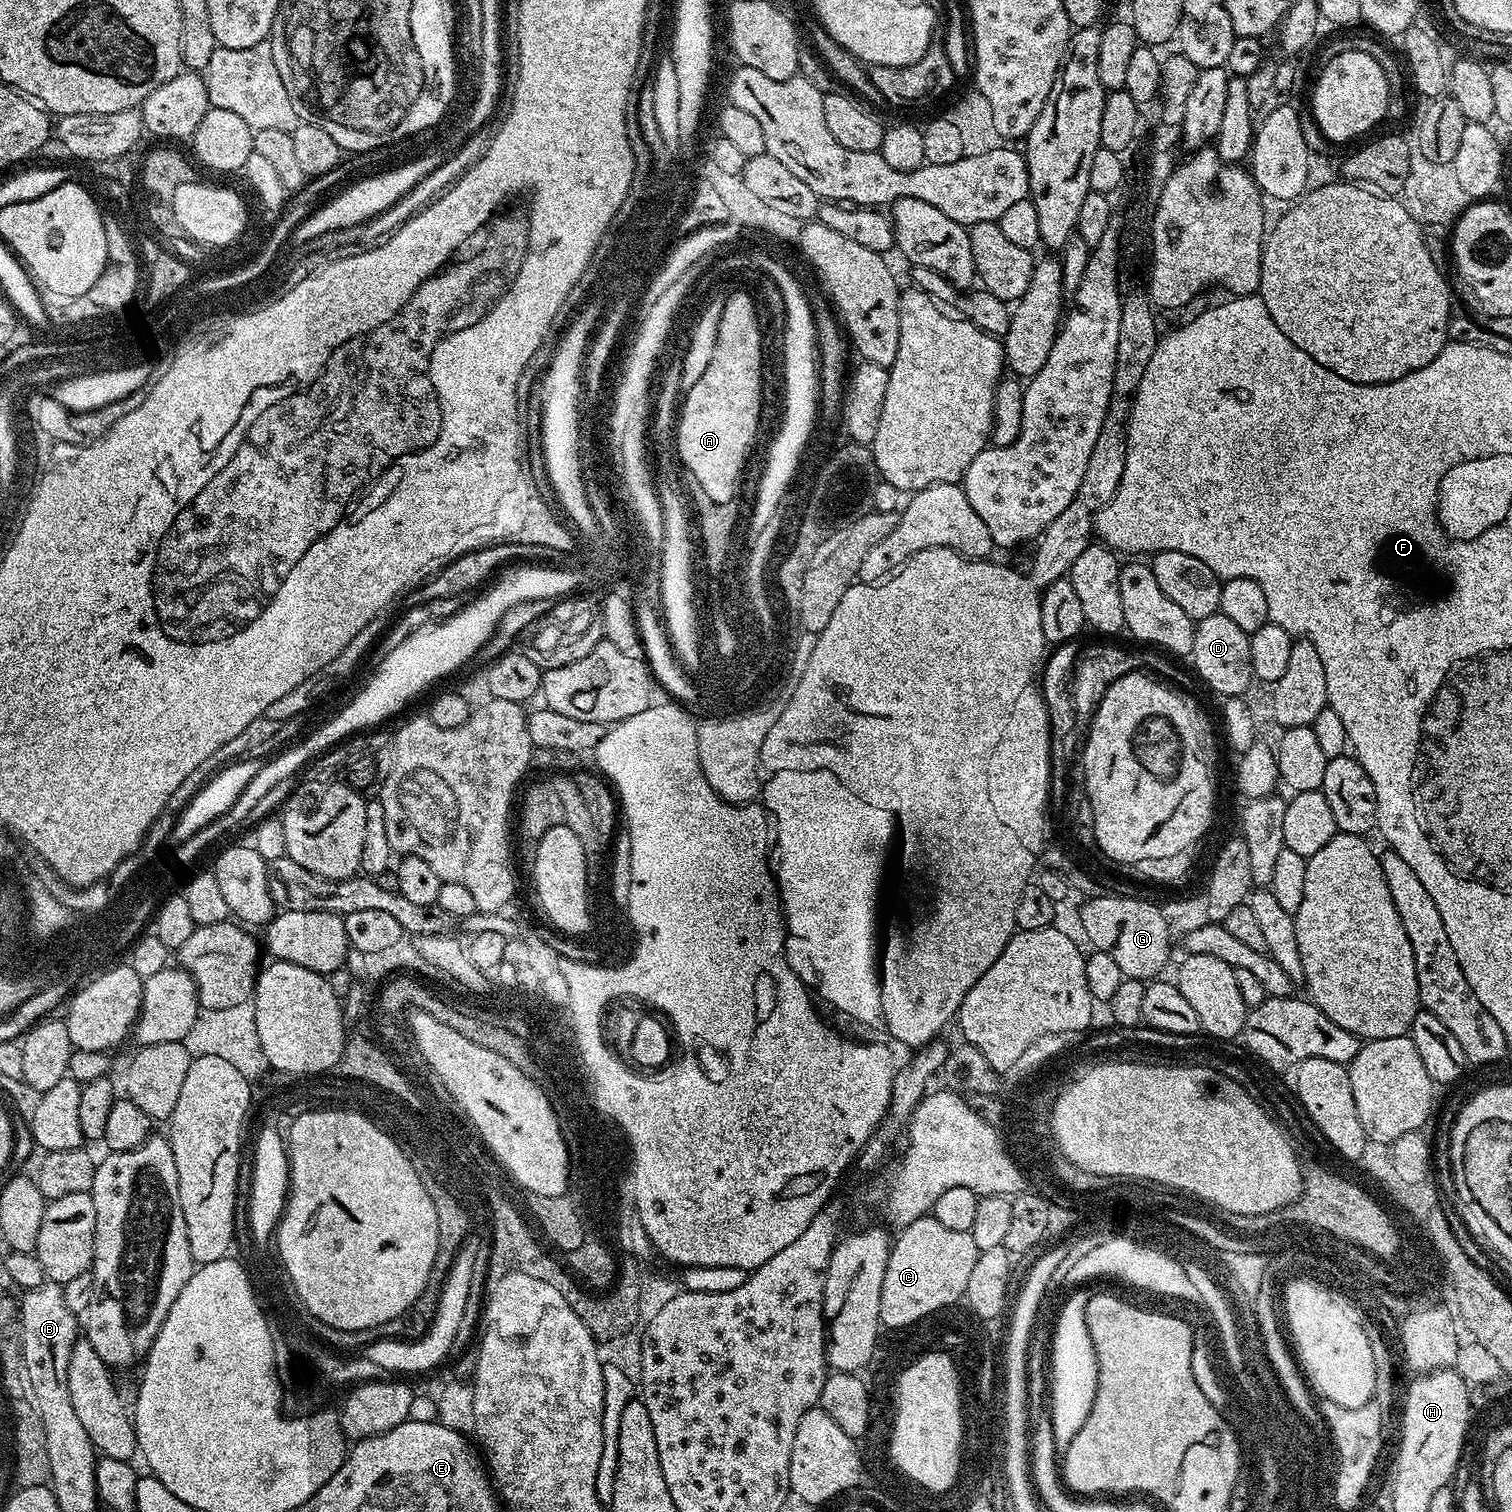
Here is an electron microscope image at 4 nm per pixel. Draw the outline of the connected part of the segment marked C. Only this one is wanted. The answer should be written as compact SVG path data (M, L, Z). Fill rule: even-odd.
M931 1214L903 1225L897 1232L900 1233L895 1233L892 1253L886 1262L886 1278L882 1278L880 1322L885 1329L892 1324L908 1324L908 1320L932 1312L942 1302L959 1301L978 1255L970 1232L950 1230Z

